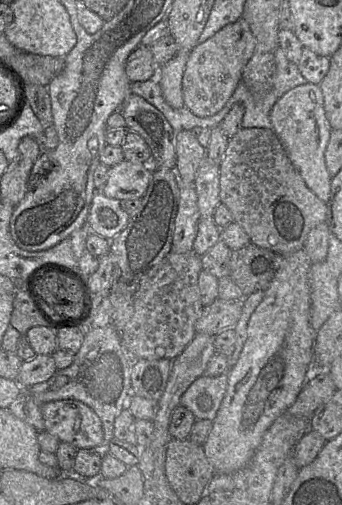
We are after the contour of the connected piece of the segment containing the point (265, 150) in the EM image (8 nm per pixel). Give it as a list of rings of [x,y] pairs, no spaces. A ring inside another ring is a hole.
[[[241,128],[229,139],[220,164],[219,196],[221,204],[227,206],[232,213],[234,222],[248,234],[250,243],[277,254],[288,254],[303,249],[310,230],[326,222],[326,203],[306,186],[272,129]]]

